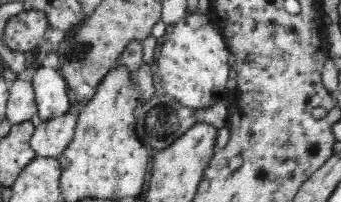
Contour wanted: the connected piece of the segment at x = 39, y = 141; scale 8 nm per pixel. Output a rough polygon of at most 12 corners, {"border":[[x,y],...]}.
{"border":[[70,112],[34,127],[37,156],[56,158],[71,143],[77,117]]}

